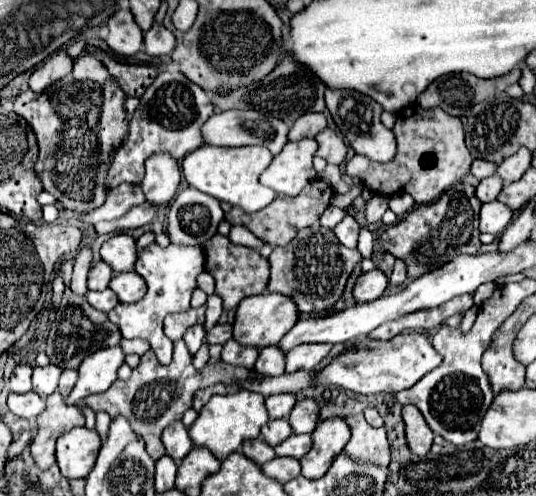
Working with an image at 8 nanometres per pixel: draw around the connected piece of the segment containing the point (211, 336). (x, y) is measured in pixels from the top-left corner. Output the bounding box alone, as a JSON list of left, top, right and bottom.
[208,324,232,344]

